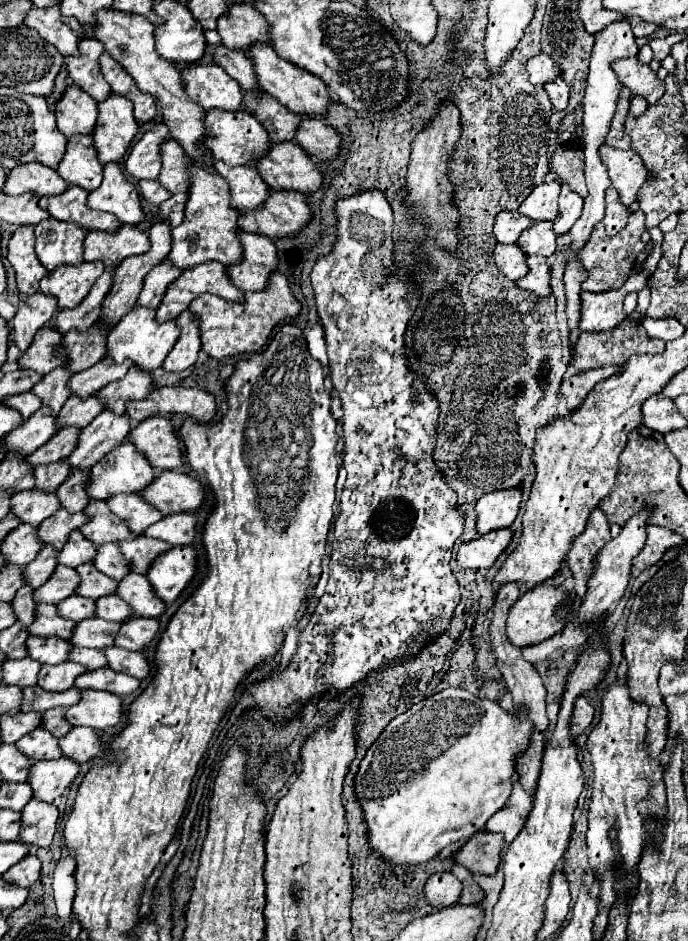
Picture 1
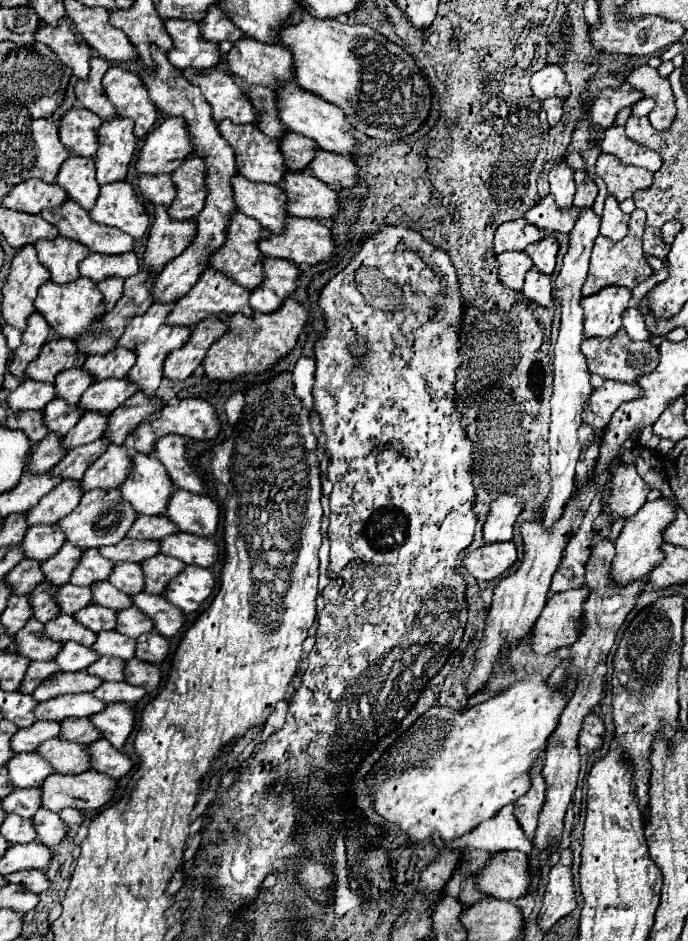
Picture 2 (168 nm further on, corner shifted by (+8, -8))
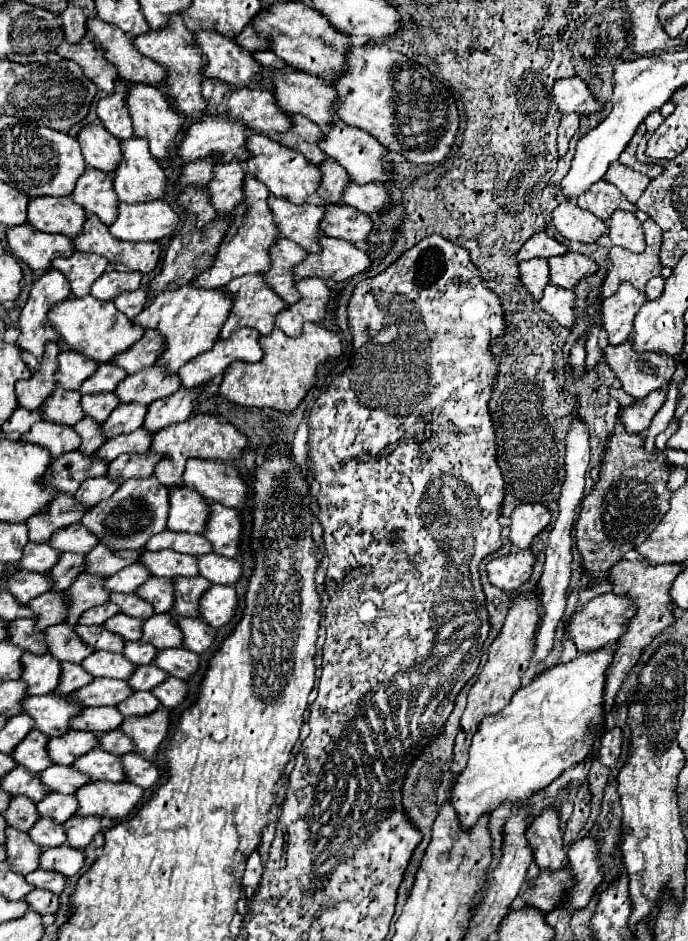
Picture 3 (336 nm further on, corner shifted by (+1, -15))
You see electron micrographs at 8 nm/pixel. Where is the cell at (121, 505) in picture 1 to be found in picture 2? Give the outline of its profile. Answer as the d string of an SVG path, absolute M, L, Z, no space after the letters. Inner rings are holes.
M139 516L133 528L127 532L129 538L147 538L147 540L163 540L171 534L179 534L181 530L167 516Z

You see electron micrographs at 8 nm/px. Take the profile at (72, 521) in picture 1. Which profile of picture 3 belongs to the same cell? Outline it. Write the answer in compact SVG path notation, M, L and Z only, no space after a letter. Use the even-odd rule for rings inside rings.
M154 475L148 479L124 481L110 499L90 507L80 523L98 537L100 543L112 549L136 549L144 547L146 541L166 529L168 517L168 487L164 487Z

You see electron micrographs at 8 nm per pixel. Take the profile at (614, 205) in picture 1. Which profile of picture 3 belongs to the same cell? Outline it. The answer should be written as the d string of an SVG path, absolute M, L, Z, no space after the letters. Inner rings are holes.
M614 211L610 217L610 241L612 245L624 247L634 253L642 253L646 243L644 243L644 231L642 223L630 213L630 211Z

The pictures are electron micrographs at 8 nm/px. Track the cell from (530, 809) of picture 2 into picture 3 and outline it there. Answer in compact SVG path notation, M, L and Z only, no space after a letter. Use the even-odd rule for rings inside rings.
M546 807L528 825L528 843L532 843L534 861L540 869L562 869L568 865L558 823L560 819L556 807Z

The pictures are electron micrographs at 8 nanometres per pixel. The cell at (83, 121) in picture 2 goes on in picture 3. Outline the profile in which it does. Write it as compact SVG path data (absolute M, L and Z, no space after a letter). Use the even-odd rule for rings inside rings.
M86 123L78 131L78 143L82 147L82 155L86 167L94 167L100 171L114 171L120 163L120 141L106 131L100 123Z

